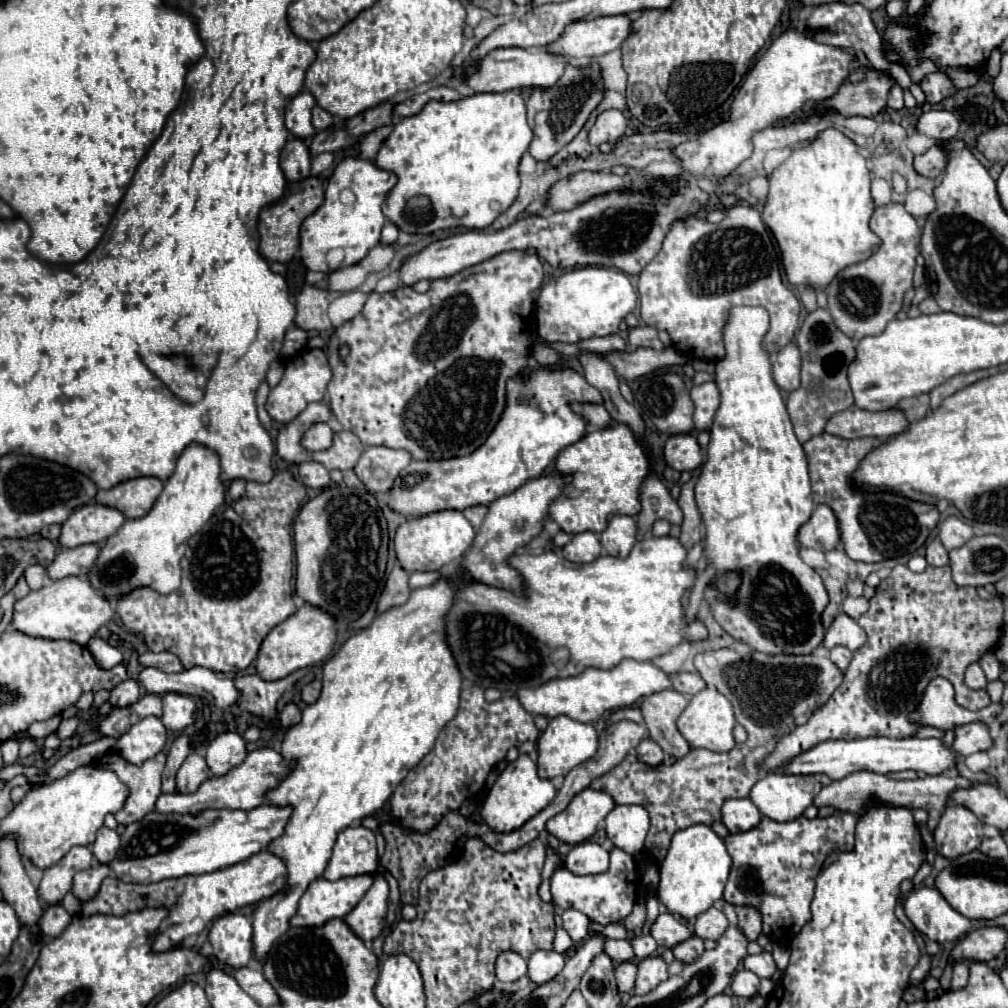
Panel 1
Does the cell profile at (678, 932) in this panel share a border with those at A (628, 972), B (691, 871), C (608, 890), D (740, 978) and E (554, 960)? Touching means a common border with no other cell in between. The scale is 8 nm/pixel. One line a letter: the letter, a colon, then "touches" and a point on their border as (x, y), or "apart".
A: apart
B: touches (677, 916)
C: apart
D: apart
E: apart

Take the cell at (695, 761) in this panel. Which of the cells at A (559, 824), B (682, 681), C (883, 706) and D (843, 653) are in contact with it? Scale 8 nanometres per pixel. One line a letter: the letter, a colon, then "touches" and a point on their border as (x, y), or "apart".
A: touches (605, 792)
B: touches (700, 675)
C: touches (802, 723)
D: touches (836, 665)

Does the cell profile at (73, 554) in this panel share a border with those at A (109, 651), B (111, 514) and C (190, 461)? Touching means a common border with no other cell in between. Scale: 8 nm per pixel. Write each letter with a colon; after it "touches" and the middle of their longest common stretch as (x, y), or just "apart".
A: apart
B: touches (80, 545)
C: touches (95, 560)

